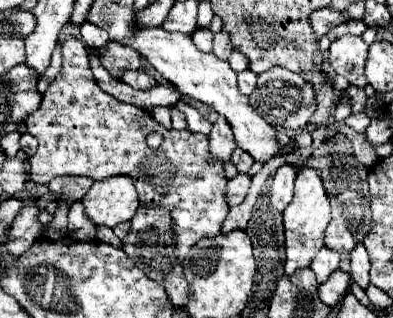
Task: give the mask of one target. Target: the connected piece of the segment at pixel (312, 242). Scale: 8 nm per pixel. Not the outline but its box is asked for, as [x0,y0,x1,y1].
[283,167,331,275]

